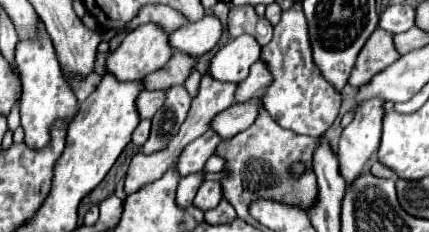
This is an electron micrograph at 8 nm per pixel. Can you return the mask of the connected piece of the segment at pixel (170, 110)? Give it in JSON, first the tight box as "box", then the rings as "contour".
{"box":[141,86,191,154],"contour":[[[173,86],[167,90],[165,104],[153,116],[151,136],[141,148],[143,154],[153,154],[169,144],[169,140],[177,134],[177,128],[185,122],[185,116],[189,114],[189,104],[191,98],[183,86]]]}

